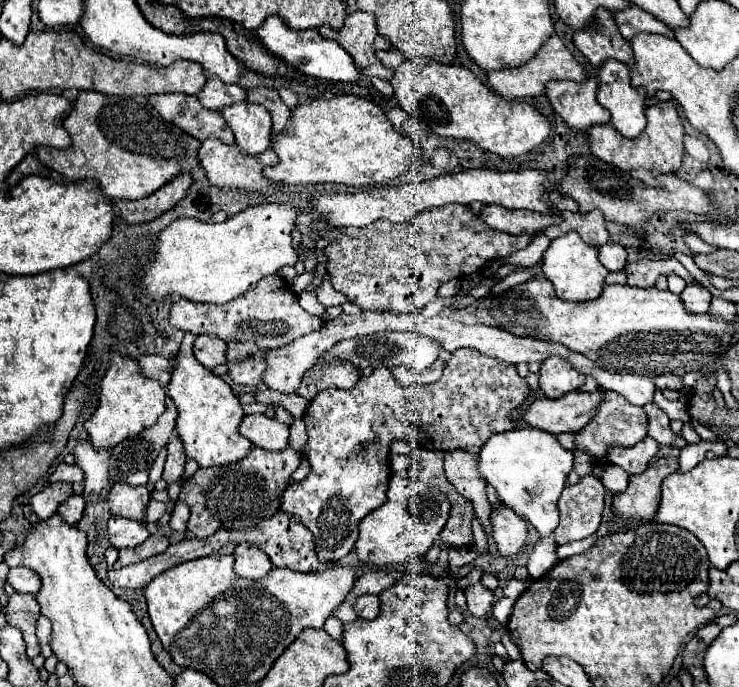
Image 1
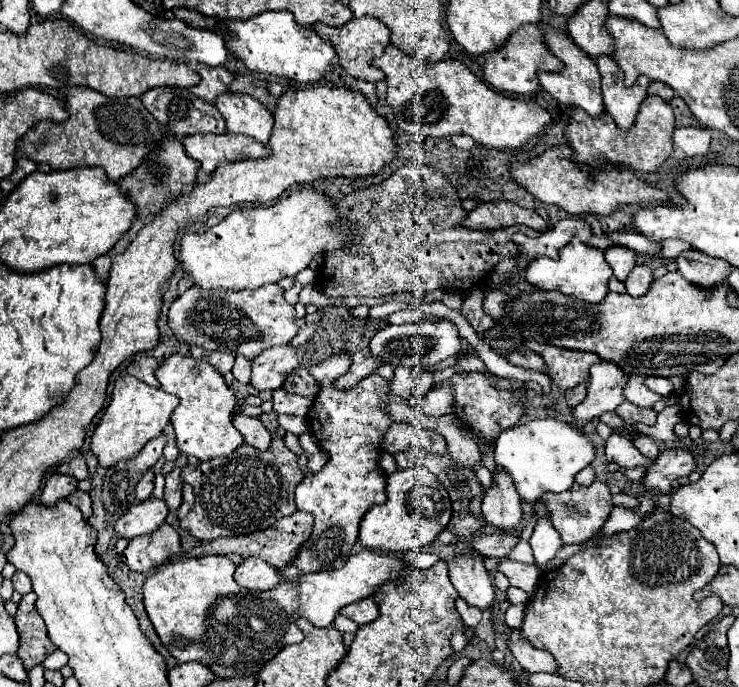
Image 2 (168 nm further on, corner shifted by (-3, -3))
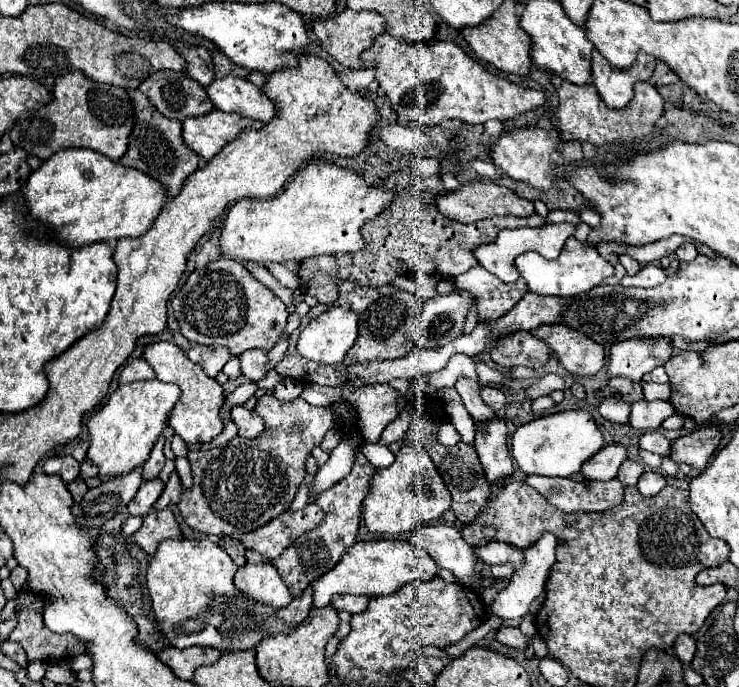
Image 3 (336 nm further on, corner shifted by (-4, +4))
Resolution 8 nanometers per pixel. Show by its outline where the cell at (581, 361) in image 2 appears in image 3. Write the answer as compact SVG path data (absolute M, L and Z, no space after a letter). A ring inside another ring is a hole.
M542 324L534 328L532 334L544 340L558 362L572 374L592 376L606 364L604 348L574 328L564 324Z

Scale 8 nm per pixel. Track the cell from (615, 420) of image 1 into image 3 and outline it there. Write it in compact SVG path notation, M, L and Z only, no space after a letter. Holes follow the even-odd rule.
M644 432L640 436L640 448L644 450L650 450L650 452L656 452L660 456L668 456L670 454L670 446L672 442L668 438L664 438L660 432Z

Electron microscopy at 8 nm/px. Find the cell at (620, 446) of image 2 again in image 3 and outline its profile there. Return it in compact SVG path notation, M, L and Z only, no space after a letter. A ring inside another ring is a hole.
M606 444L598 454L594 454L586 464L582 464L580 474L586 480L606 482L618 474L620 464L626 460L626 448L620 444Z

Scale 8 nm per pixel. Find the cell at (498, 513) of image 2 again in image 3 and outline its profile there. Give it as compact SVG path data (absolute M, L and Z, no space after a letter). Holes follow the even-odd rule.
M500 418L476 424L474 448L490 482L498 482L512 474L512 458L508 452L508 428Z

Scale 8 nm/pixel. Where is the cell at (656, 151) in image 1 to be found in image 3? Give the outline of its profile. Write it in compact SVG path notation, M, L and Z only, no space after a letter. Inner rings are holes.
M556 74L550 76L550 82L554 84L554 88L556 88L556 92L558 92L558 100L560 100L560 104L558 104L556 112L554 112L554 117L556 118L553 119L554 121L556 119L558 124L554 122L553 124L558 126L558 132L560 132L564 138L568 138L568 140L590 142L590 144L614 144L614 142L618 142L618 140L640 138L640 136L652 132L654 122L662 116L662 110L664 110L664 100L662 100L662 96L658 94L658 90L656 90L650 82L638 82L638 84L634 84L634 98L632 98L630 104L626 104L624 108L608 108L608 106L602 102L602 98L598 96L594 84L582 84L582 86L580 86L580 84L572 84L572 82L568 82L568 80L556 76Z

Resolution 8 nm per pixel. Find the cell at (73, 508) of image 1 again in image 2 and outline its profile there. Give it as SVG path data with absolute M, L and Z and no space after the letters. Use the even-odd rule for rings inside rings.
M77 489L73 495L69 495L69 503L73 503L83 513L85 519L91 517L91 499L89 499L89 495L85 491Z

